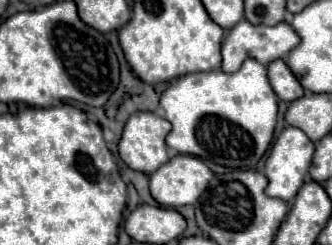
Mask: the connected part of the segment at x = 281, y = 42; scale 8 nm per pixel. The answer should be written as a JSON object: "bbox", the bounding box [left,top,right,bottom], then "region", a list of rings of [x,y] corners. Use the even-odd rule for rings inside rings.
{"bbox":[221,20,301,72],"region":[[[241,20],[235,28],[231,28],[221,44],[221,56],[223,56],[223,62],[221,62],[221,70],[223,72],[233,72],[233,70],[239,70],[241,68],[241,62],[245,58],[253,58],[257,62],[261,62],[263,66],[267,66],[269,62],[273,60],[279,60],[283,58],[287,52],[291,52],[297,44],[301,42],[301,38],[297,38],[297,32],[285,24],[285,22],[279,22],[275,26],[253,26],[245,20]]]}

